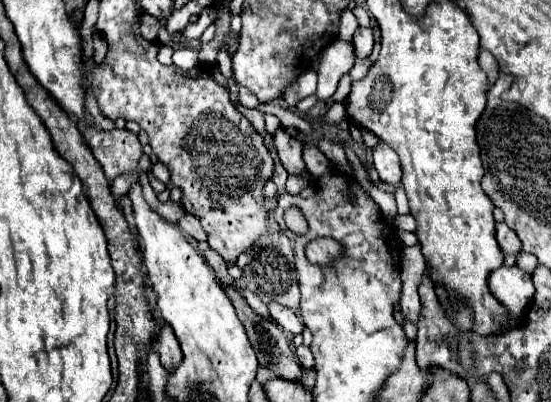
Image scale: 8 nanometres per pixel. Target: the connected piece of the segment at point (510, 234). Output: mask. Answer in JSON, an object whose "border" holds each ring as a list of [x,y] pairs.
{"border":[[[496,223],[496,239],[504,253],[514,253],[514,255],[520,253],[520,239],[508,225]]]}

